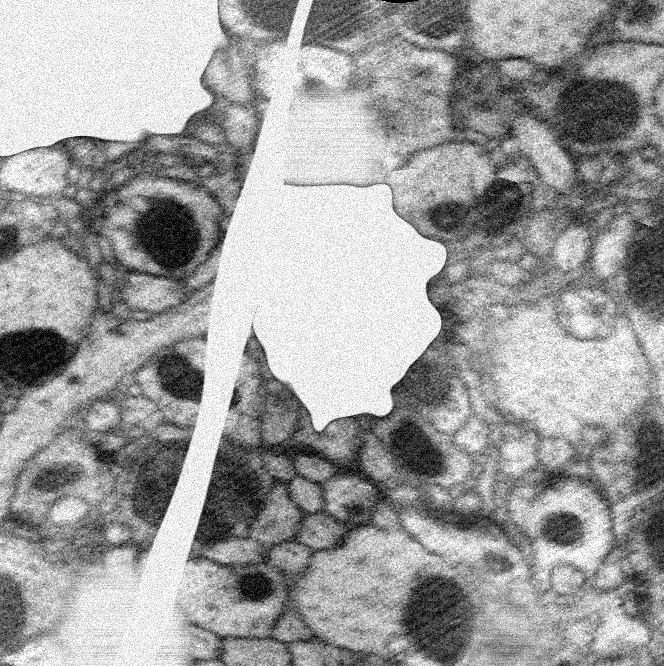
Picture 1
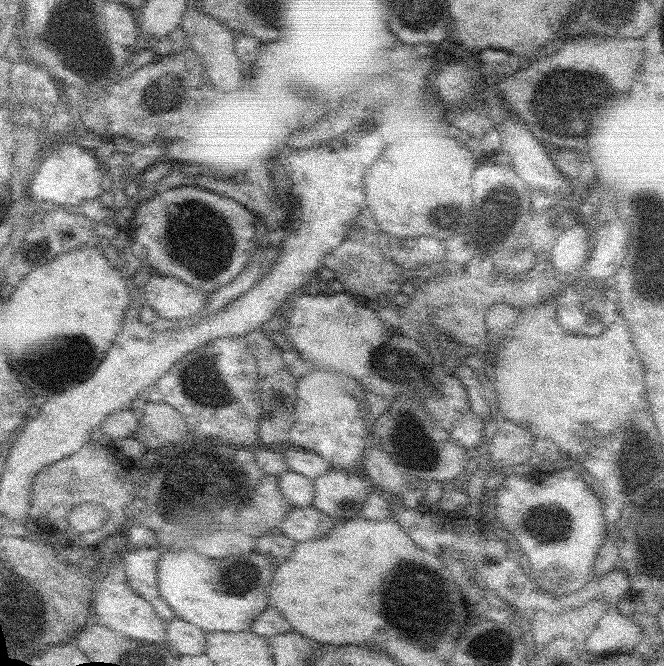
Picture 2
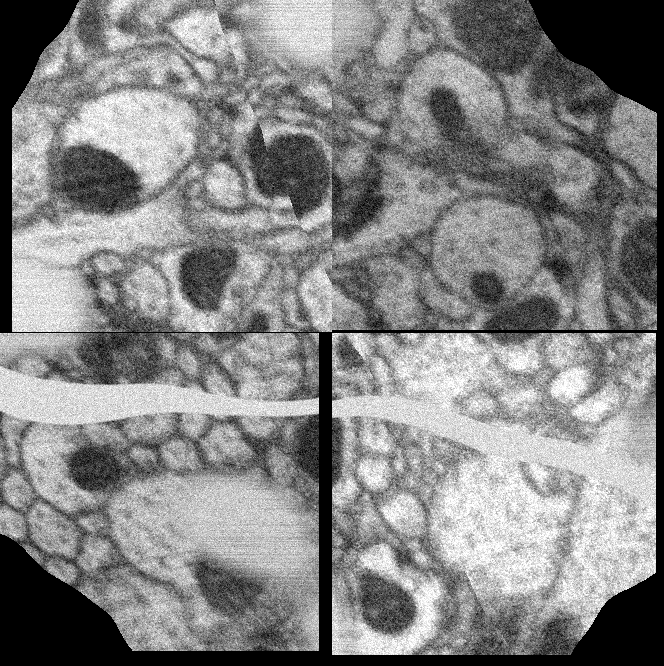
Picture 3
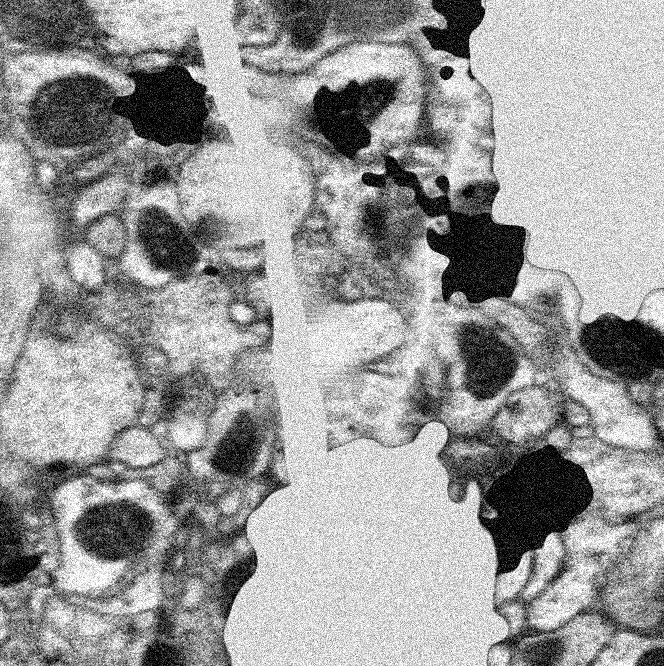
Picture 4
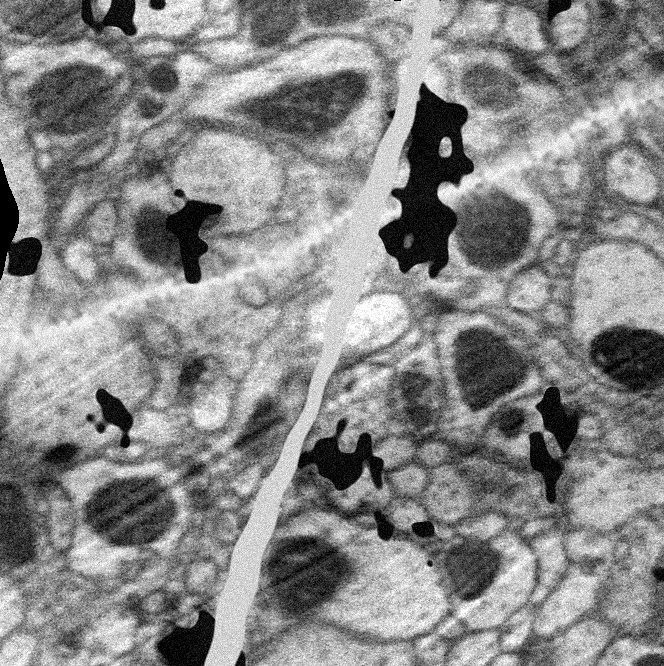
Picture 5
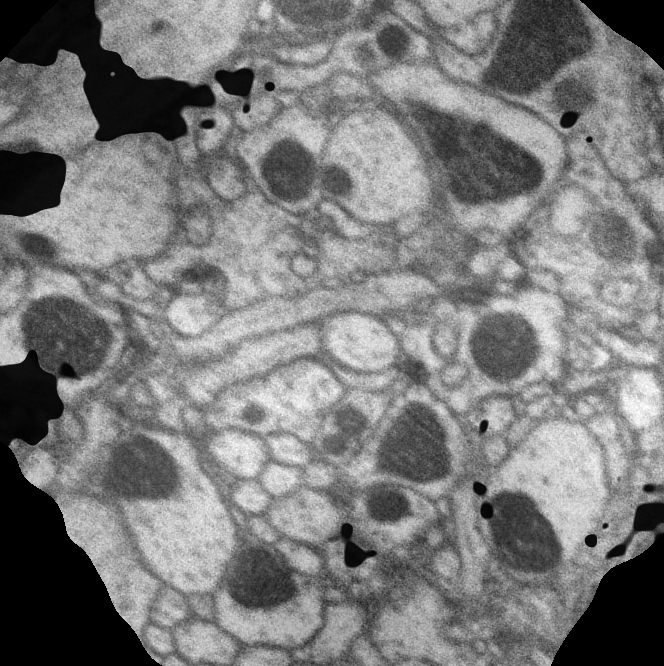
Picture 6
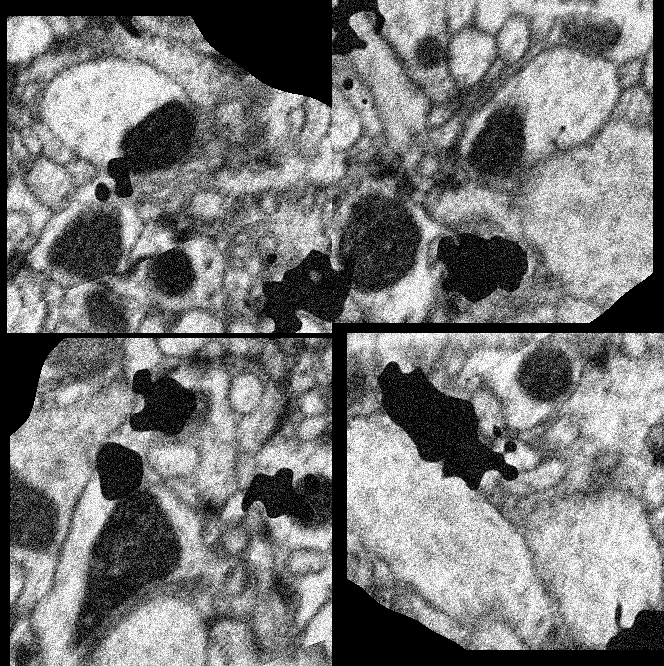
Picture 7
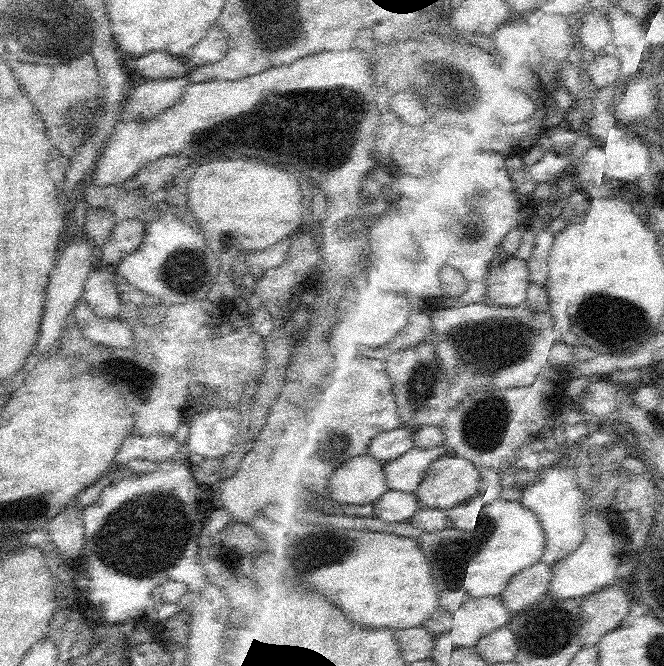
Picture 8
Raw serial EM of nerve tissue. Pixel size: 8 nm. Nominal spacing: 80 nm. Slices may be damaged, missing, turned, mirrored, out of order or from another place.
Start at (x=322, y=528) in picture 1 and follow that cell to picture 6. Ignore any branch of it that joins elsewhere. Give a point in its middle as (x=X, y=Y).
(x=250, y=496)

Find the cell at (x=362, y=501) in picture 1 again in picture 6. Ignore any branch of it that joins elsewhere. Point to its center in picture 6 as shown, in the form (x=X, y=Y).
(x=244, y=455)

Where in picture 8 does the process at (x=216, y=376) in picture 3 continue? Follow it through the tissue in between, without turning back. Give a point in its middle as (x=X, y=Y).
(x=388, y=446)

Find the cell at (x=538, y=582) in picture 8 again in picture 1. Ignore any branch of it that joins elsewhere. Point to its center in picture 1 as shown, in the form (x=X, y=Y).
(x=203, y=645)

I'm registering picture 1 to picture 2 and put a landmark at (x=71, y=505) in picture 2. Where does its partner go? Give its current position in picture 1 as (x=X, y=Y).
(x=48, y=499)

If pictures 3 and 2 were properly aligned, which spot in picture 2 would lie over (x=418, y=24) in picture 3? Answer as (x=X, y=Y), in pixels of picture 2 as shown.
(x=237, y=36)

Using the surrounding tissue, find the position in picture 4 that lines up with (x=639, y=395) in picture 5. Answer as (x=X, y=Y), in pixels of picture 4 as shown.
(x=631, y=382)

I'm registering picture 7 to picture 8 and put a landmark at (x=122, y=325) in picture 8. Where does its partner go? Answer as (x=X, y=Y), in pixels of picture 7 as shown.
(x=554, y=457)

